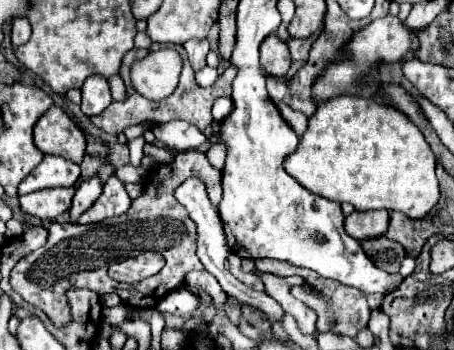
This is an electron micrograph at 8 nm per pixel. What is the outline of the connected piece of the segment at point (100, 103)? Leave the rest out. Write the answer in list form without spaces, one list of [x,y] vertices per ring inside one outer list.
[[[88,76],[88,80],[82,84],[82,112],[86,116],[96,116],[100,112],[104,112],[104,108],[108,108],[108,104],[112,102],[110,96],[110,88],[104,76]]]

